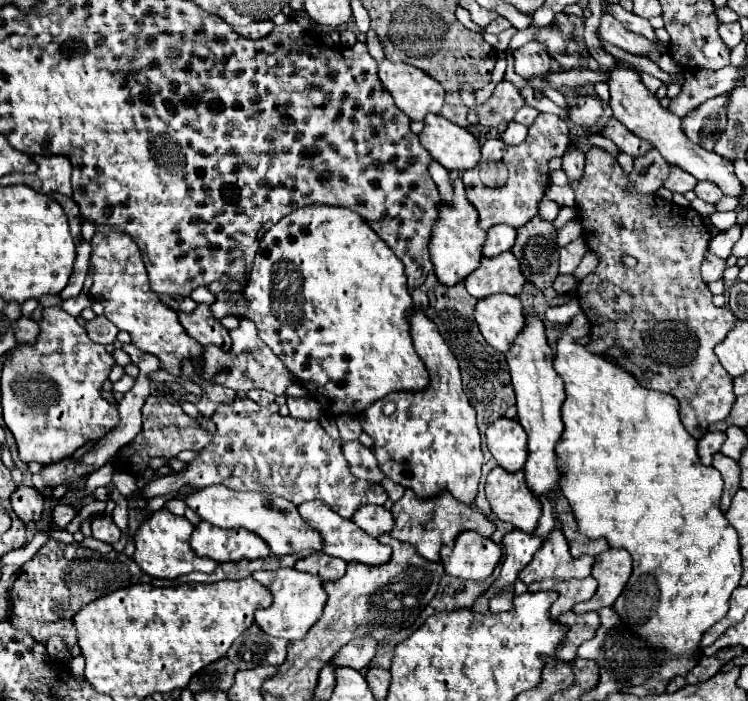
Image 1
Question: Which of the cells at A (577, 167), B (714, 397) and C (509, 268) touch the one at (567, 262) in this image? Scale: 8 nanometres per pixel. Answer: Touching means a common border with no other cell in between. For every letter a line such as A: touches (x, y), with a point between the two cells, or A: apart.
A: apart
B: touches (586, 242)
C: apart

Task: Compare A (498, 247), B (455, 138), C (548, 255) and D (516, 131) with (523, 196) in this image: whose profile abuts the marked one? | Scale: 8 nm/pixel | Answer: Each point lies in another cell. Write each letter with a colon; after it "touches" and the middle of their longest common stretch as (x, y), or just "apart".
A: touches (504, 224)
B: touches (477, 162)
C: touches (527, 221)
D: touches (513, 144)

